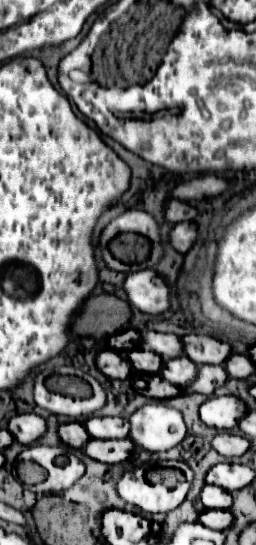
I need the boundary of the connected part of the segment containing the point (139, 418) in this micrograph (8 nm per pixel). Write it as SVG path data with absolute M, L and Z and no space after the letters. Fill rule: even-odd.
M158 400L138 408L130 416L130 424L130 438L138 448L148 452L170 450L186 436L182 414L176 408L170 408L168 404ZM172 428L176 428L176 432L172 432Z

